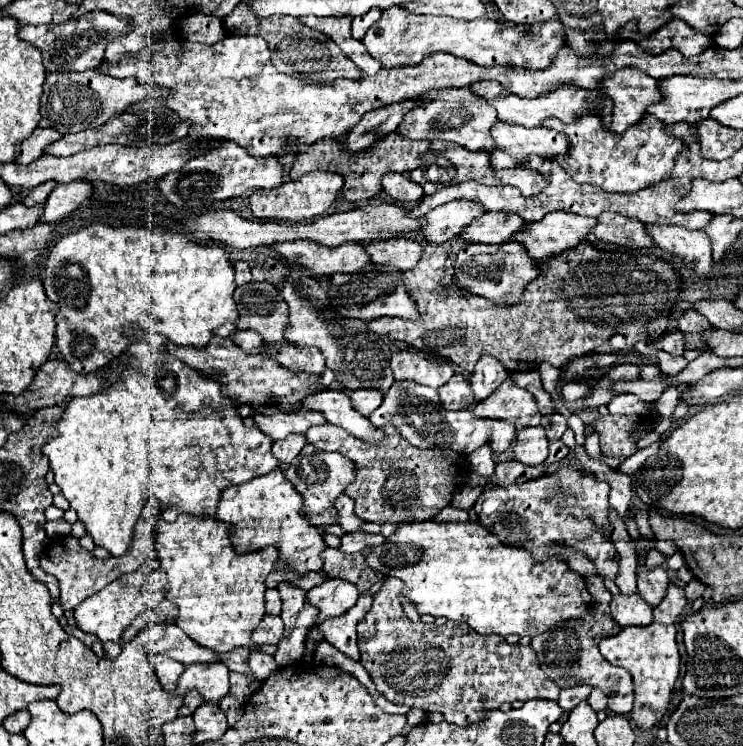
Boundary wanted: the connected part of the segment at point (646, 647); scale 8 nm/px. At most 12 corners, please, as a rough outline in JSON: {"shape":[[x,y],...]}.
{"shape":[[671,583],[649,627],[599,645],[633,677],[631,721],[655,727],[679,677],[677,625],[687,599]]}

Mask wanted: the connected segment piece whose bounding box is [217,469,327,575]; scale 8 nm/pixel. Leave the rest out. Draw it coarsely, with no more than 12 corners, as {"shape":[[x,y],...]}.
{"shape":[[277,469],[227,487],[217,519],[237,553],[273,545],[297,575],[327,545]]}

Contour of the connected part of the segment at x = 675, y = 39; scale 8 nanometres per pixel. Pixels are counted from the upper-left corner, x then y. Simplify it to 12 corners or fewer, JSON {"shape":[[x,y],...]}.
{"shape":[[681,19],[655,31],[659,55],[677,49],[685,57],[703,53],[711,35],[701,35]]}

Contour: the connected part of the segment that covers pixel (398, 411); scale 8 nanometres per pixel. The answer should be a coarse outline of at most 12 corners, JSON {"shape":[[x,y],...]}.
{"shape":[[391,385],[369,415],[413,447],[503,453],[517,427]]}

